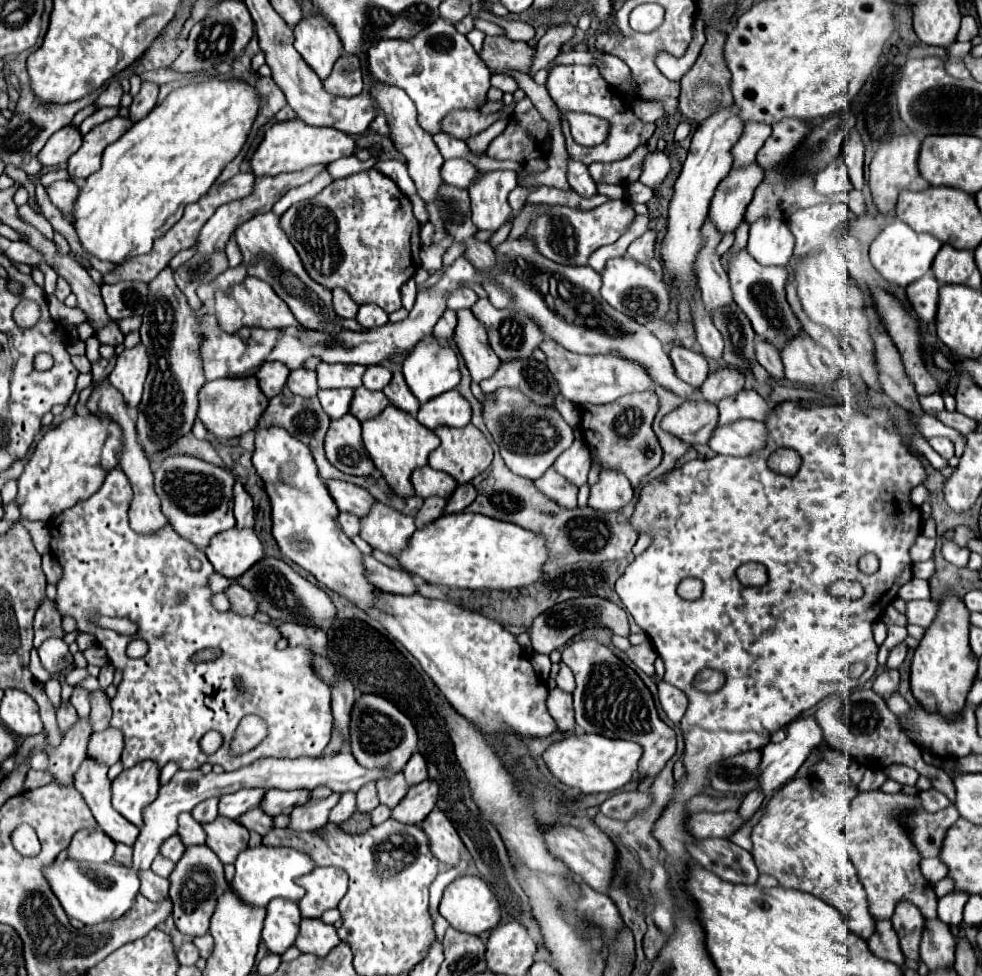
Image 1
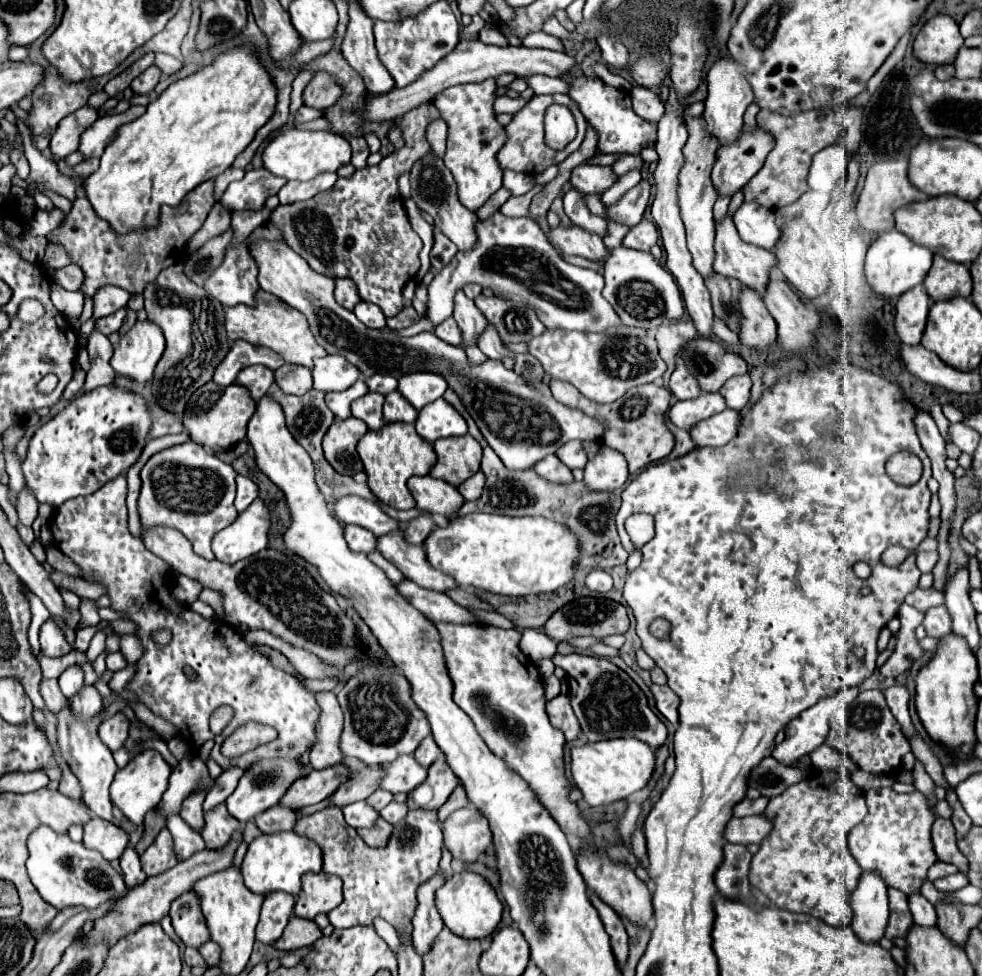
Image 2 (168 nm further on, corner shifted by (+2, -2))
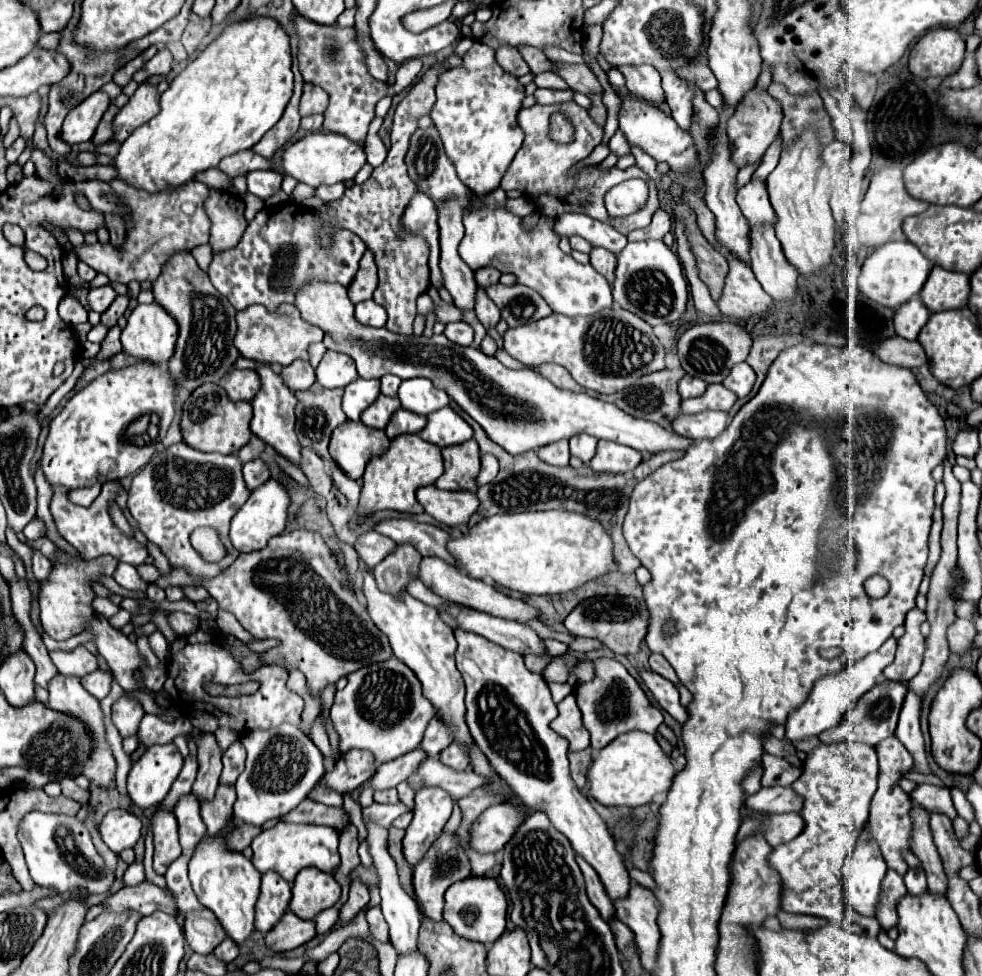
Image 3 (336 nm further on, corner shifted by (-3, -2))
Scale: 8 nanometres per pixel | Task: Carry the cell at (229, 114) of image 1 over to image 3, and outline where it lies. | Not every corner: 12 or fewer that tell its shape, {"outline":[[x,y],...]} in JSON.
{"outline":[[228,24],[122,142],[160,192],[252,148],[292,96],[290,36]]}

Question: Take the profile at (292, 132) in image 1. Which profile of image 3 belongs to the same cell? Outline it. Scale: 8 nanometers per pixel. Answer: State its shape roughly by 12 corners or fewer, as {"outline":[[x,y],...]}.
{"outline":[[316,132],[282,154],[286,174],[316,188],[352,180],[358,142]]}

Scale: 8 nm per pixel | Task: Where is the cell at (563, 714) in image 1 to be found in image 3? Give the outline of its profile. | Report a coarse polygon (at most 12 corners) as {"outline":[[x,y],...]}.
{"outline":[[574,694],[558,704],[550,728],[568,740],[570,752],[590,746]]}

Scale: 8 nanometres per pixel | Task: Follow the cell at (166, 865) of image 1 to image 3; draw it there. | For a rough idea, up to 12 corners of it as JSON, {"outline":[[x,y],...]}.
{"outline":[[172,810],[152,816],[154,870],[166,874],[182,854]]}

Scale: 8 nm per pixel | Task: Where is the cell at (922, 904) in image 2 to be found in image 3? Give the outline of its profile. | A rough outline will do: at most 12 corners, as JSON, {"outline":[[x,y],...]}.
{"outline":[[908,868],[904,882],[910,894],[926,892],[924,870]]}

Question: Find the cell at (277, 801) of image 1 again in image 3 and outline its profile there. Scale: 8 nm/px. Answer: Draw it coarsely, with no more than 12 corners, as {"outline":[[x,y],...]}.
{"outline":[[350,750],[324,776],[328,788],[344,794],[376,772],[368,750]]}

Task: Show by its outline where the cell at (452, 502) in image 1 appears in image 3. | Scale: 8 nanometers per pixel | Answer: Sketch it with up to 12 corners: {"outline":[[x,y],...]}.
{"outline":[[482,454],[478,486],[492,482],[498,474],[498,460]]}

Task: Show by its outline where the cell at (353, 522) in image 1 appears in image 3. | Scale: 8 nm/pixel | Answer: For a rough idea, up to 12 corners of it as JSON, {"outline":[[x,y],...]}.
{"outline":[[376,530],[358,536],[356,552],[370,568],[398,544]]}

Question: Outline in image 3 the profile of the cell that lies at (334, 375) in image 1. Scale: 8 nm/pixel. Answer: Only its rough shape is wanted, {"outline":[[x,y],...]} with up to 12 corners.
{"outline":[[328,350],[316,368],[324,388],[344,388],[358,372],[352,358]]}

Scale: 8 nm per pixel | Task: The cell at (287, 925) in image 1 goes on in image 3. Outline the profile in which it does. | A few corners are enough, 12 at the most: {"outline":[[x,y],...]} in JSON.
{"outline":[[262,874],[256,930],[272,930],[288,910],[290,884]]}

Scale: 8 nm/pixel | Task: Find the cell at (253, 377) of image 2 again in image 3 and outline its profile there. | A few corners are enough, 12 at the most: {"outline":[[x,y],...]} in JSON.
{"outline":[[232,370],[220,380],[232,402],[250,402],[260,390],[254,370]]}

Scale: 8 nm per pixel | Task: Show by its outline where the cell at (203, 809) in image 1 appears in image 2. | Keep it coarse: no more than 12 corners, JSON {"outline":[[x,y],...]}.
{"outline":[[229,768],[215,780],[215,788],[205,796],[203,812],[235,790],[243,770]]}

